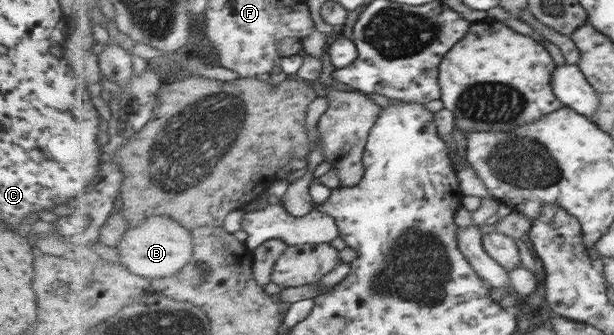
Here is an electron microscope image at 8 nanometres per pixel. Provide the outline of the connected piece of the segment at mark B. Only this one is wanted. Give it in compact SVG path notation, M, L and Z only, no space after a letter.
M156 214L143 219L140 225L127 228L120 247L115 250L118 260L131 273L147 279L162 279L164 275L177 274L192 259L195 241L191 228L183 226L175 218L166 214Z

